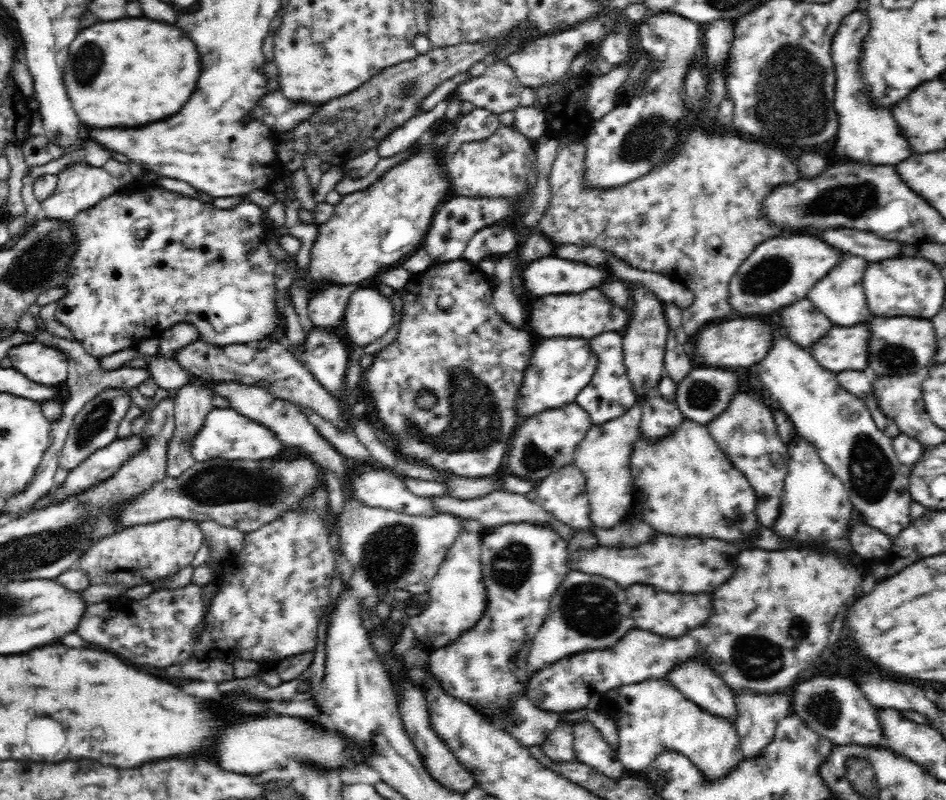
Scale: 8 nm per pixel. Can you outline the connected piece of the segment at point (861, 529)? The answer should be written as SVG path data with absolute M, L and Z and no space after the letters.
M859 521L851 526L849 541L856 555L869 561L888 558L892 546L888 535Z

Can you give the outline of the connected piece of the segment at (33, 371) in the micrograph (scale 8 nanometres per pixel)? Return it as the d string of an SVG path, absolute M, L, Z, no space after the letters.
M34 341L13 346L8 353L12 367L32 382L56 387L65 382L68 376L67 356L55 346Z

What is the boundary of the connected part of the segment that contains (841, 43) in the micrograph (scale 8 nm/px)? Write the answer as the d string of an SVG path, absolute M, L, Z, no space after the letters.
M857 8L841 21L837 34L830 42L830 56L835 70L833 105L840 122L838 138L834 142L834 154L856 163L870 163L876 166L898 164L912 154L910 146L902 136L900 128L894 124L890 108L873 103L872 89L865 84L861 72L863 42L870 33L870 28L867 11Z

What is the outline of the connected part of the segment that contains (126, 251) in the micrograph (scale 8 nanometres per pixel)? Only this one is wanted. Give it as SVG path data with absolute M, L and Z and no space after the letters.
M138 187L137 189L122 188L108 198L101 200L96 206L78 213L71 222L73 224L74 237L79 241L79 247L69 266L75 268L75 273L65 282L68 294L56 301L55 320L66 326L86 351L96 358L104 358L116 351L137 348L146 339L157 338L159 334L178 324L189 322L198 331L199 340L211 345L228 346L264 341L280 330L282 314L276 308L275 270L276 259L270 255L268 248L267 230L264 229L260 218L263 211L252 202L242 202L234 209L223 209L207 199L194 199L188 196L170 192L158 187Z

